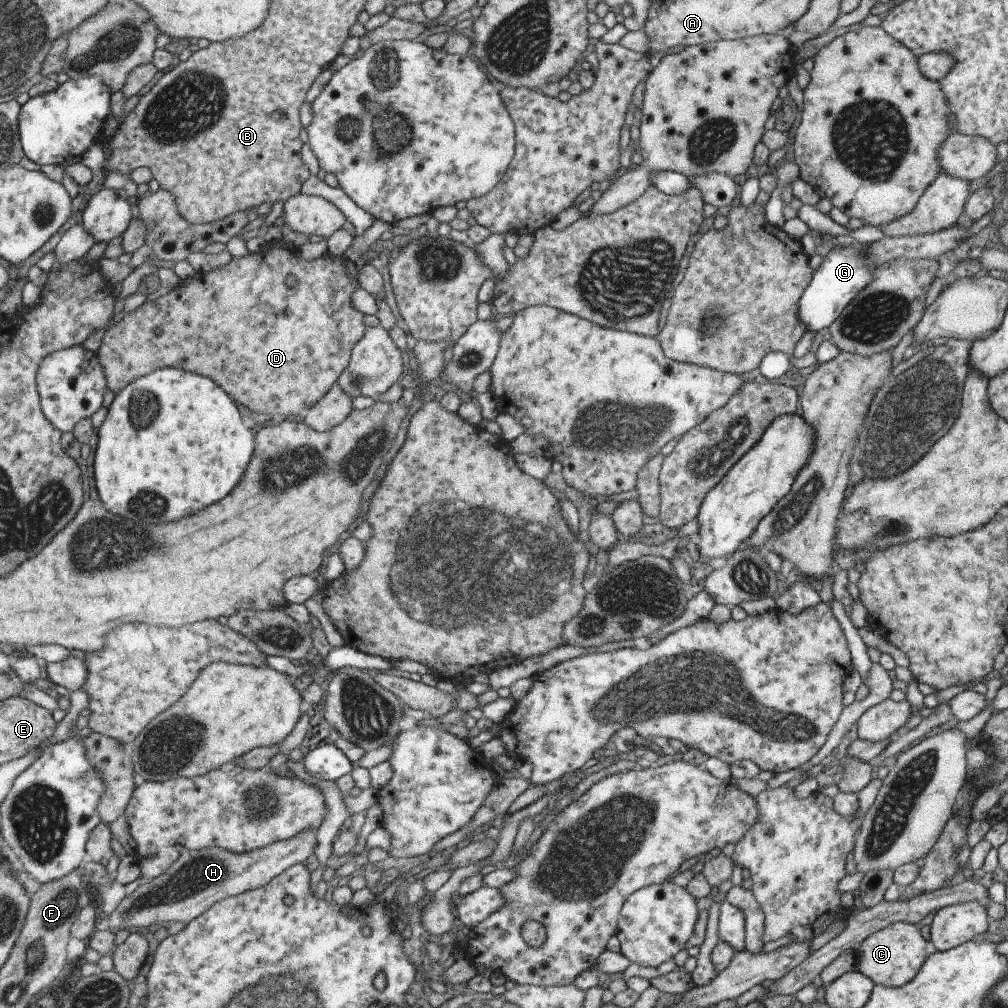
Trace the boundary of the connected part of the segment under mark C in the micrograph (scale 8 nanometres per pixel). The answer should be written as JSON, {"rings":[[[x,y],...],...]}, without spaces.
{"rings":[[[897,921],[868,934],[856,950],[856,970],[874,985],[900,987],[918,973],[925,960],[925,940],[912,924]]]}

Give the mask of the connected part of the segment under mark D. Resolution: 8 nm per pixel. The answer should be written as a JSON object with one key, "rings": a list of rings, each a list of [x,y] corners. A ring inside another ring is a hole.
{"rings":[[[279,240],[270,241],[256,253],[251,253],[244,257],[233,257],[227,264],[219,266],[219,268],[214,268],[206,273],[195,274],[193,277],[180,282],[168,294],[124,315],[117,324],[106,329],[103,344],[97,352],[104,366],[109,390],[117,394],[142,376],[165,367],[175,367],[198,375],[203,374],[205,378],[215,378],[215,382],[235,402],[239,402],[250,412],[261,412],[261,414],[269,414],[269,416],[271,414],[277,414],[277,416],[303,415],[336,382],[341,371],[347,366],[351,349],[363,336],[366,326],[361,322],[363,315],[351,306],[351,293],[355,287],[359,286],[356,278],[346,271],[343,260],[323,255],[310,262],[299,261],[292,256],[293,252],[295,253],[295,248],[288,243],[283,243]],[[287,276],[294,276],[295,278],[295,285],[291,286],[291,288],[285,284]]]}

